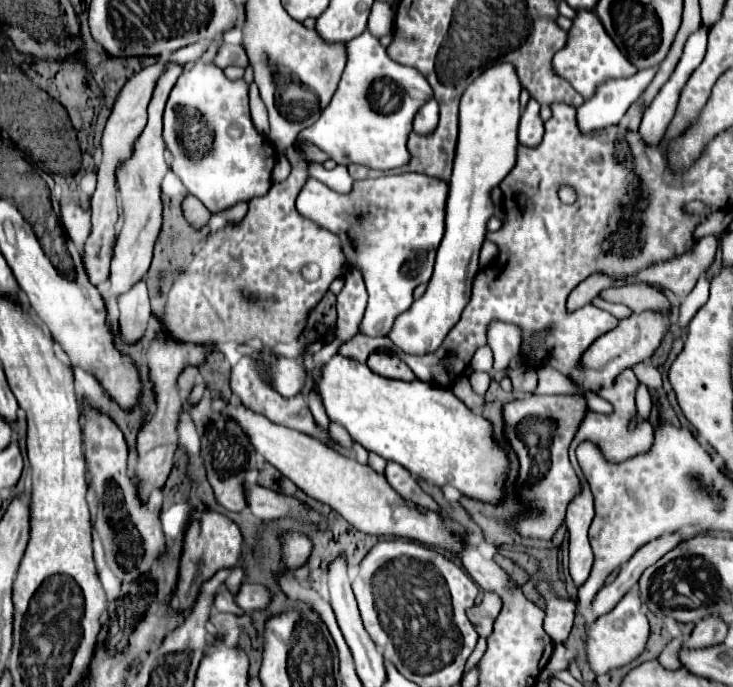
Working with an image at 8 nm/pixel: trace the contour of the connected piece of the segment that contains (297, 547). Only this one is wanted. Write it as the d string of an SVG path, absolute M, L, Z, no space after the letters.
M301 533L285 535L283 559L289 569L301 569L307 561L309 553L311 553L311 541L305 535L301 535Z

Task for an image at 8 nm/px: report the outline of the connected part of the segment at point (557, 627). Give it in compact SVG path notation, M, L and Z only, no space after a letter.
M541 582L537 585L540 595L547 599L547 617L545 617L545 631L555 643L563 643L569 637L571 625L573 625L573 613L575 603L573 599L559 599L555 597L552 587Z

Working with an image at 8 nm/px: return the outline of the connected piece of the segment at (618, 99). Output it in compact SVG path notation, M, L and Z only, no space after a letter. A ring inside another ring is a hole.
M643 69L629 79L609 79L593 93L593 99L577 109L577 123L581 131L597 131L605 125L617 125L627 113L629 105L641 97L657 69Z

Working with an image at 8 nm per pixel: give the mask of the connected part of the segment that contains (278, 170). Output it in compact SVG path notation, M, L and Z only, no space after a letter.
M279 154L277 158L273 168L272 178L274 182L281 182L283 179L289 177L291 166L284 155Z

